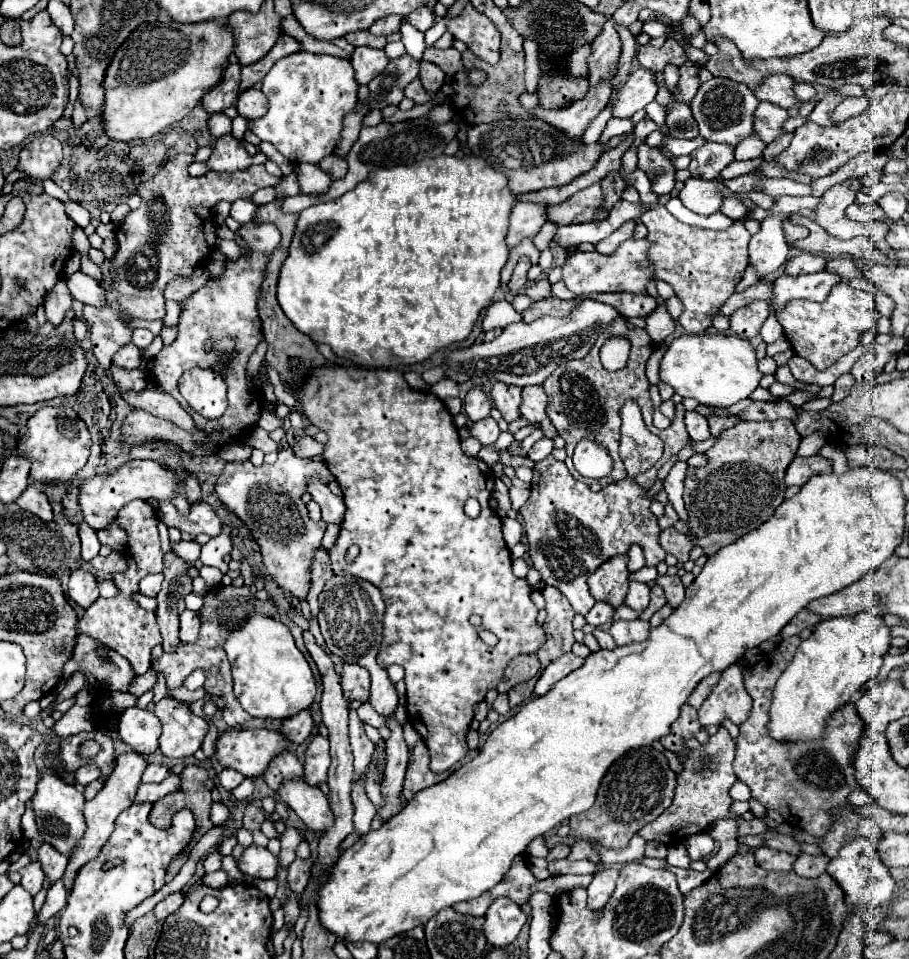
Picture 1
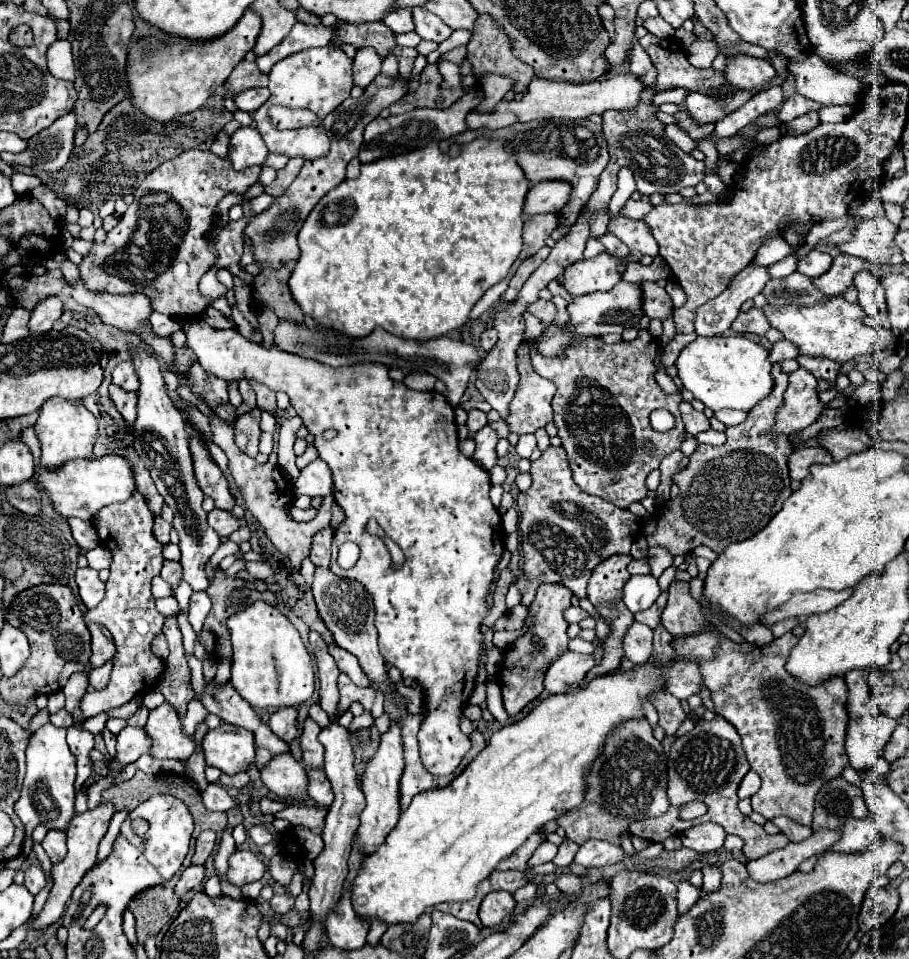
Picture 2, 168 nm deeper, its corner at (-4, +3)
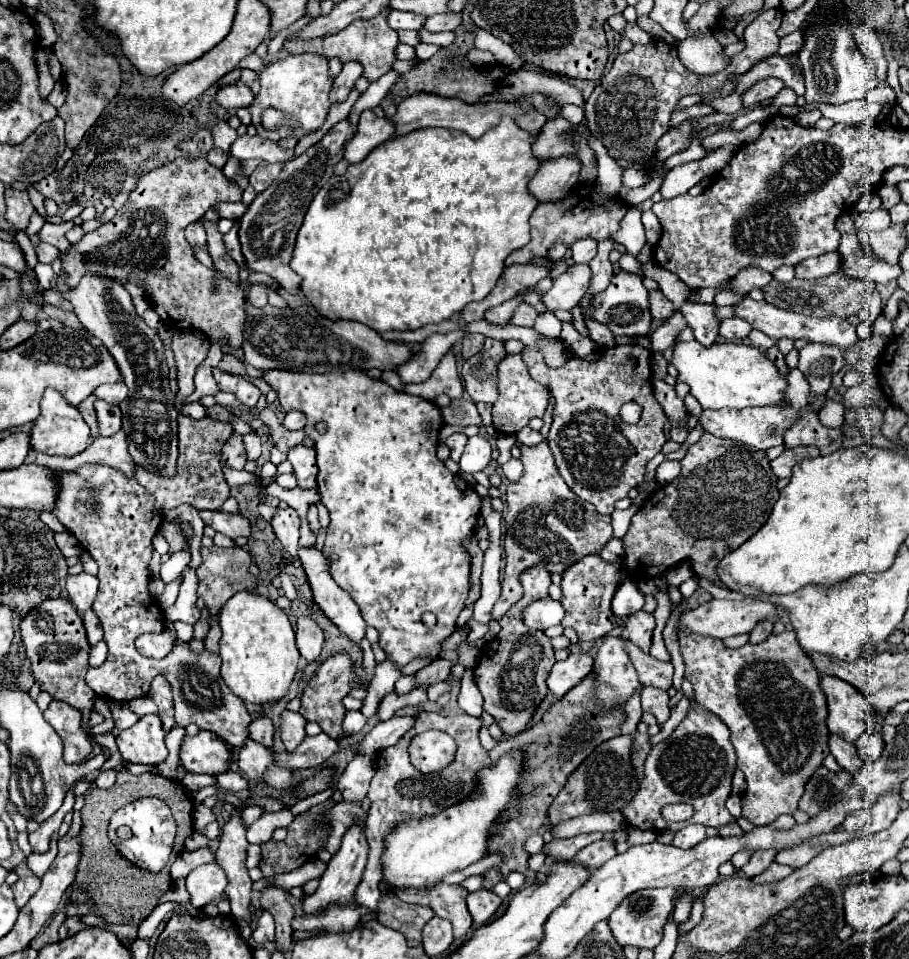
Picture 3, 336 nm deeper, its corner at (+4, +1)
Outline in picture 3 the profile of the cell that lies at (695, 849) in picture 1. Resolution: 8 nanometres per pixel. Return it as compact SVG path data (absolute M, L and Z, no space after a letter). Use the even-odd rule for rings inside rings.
M688 825L688 827L684 827L684 829L674 833L672 845L680 847L680 849L690 849L690 847L698 845L706 837L708 837L706 835L706 827L702 827L702 825Z

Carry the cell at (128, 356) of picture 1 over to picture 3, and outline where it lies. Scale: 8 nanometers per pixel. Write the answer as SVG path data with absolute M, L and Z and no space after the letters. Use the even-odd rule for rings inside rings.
M106 383L106 385L98 387L94 391L94 395L96 395L96 399L102 399L102 401L106 401L110 405L120 405L126 399L128 389L126 389L124 383L116 383L116 385L114 383Z

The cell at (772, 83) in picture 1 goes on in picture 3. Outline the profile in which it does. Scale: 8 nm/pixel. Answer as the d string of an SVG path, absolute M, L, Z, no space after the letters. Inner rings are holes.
M690 33L678 43L678 57L684 67L700 75L714 75L726 67L726 55L712 33Z

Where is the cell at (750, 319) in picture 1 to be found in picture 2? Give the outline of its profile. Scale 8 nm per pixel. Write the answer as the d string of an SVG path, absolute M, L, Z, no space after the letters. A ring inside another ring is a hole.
M752 307L750 311L740 313L732 323L732 331L740 333L740 335L742 333L756 333L756 335L762 337L768 329L770 329L770 323L768 323L764 311L756 309L756 307Z

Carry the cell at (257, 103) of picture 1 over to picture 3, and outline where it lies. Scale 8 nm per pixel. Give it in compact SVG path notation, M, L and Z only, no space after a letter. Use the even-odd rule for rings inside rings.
M232 83L224 85L216 93L216 101L224 109L234 109L234 107L248 107L254 101L252 91L244 83Z

